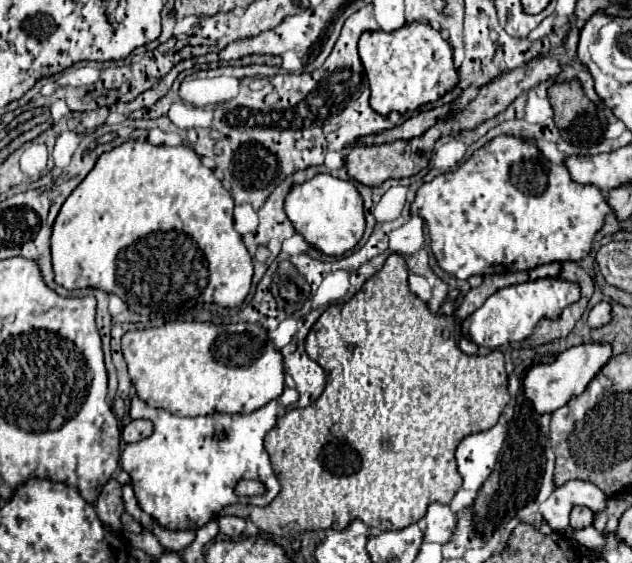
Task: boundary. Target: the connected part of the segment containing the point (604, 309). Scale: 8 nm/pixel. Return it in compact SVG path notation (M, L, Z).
M610 302L596 304L588 314L588 324L608 324L612 320L612 306Z

